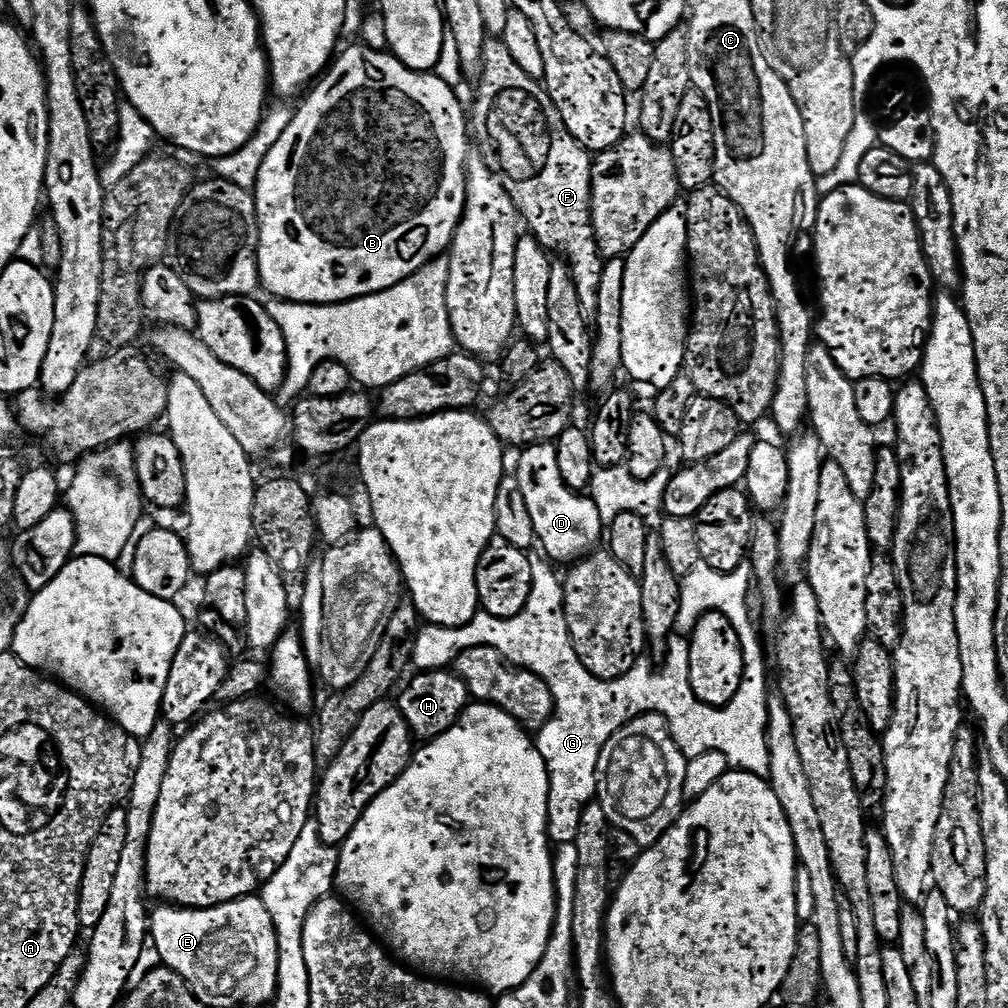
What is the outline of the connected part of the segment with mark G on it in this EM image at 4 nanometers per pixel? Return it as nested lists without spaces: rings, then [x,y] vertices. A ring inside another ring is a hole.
[[[529,555],[529,562],[533,568],[533,584],[529,601],[520,614],[498,618],[482,610],[470,623],[460,628],[423,625],[415,640],[412,664],[420,672],[441,671],[451,667],[467,649],[490,646],[501,652],[509,664],[538,674],[538,678],[550,686],[556,710],[550,722],[546,722],[546,726],[535,733],[534,743],[548,771],[548,837],[559,846],[576,842],[582,810],[586,810],[586,806],[597,799],[599,755],[617,730],[638,716],[659,714],[667,720],[674,742],[685,756],[688,752],[688,736],[684,736],[680,728],[692,728],[692,716],[696,716],[696,712],[688,712],[688,708],[696,708],[699,699],[692,700],[692,696],[688,696],[689,641],[680,634],[671,637],[661,672],[655,672],[648,658],[642,658],[626,675],[616,680],[599,680],[590,674],[590,670],[582,666],[568,633],[561,573],[556,573],[556,568],[543,555]]]

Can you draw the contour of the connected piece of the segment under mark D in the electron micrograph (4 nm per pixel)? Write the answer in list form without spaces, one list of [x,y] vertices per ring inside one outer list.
[[[553,443],[531,444],[519,453],[518,470],[514,475],[525,495],[530,520],[534,525],[539,545],[545,557],[553,563],[570,564],[589,555],[596,543],[601,543],[606,526],[598,514],[598,506],[591,495],[575,493],[562,482],[559,473],[557,450]]]

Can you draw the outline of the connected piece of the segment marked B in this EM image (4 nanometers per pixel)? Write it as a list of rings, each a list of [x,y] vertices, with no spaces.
[[[356,42],[353,48],[343,52],[344,49],[333,59],[324,75],[315,81],[311,91],[299,101],[301,104],[295,109],[290,126],[286,127],[285,133],[274,143],[266,155],[266,160],[262,162],[254,189],[256,213],[260,223],[260,283],[263,291],[269,292],[269,297],[278,300],[289,300],[299,304],[343,304],[346,300],[357,300],[360,296],[386,290],[413,276],[435,256],[445,255],[451,249],[456,228],[460,225],[460,219],[464,217],[468,189],[470,120],[466,115],[466,108],[464,112],[463,106],[460,105],[455,90],[442,77],[436,76],[437,74],[410,70],[397,56],[392,55],[391,51],[376,52],[372,48],[365,48],[363,43]]]

